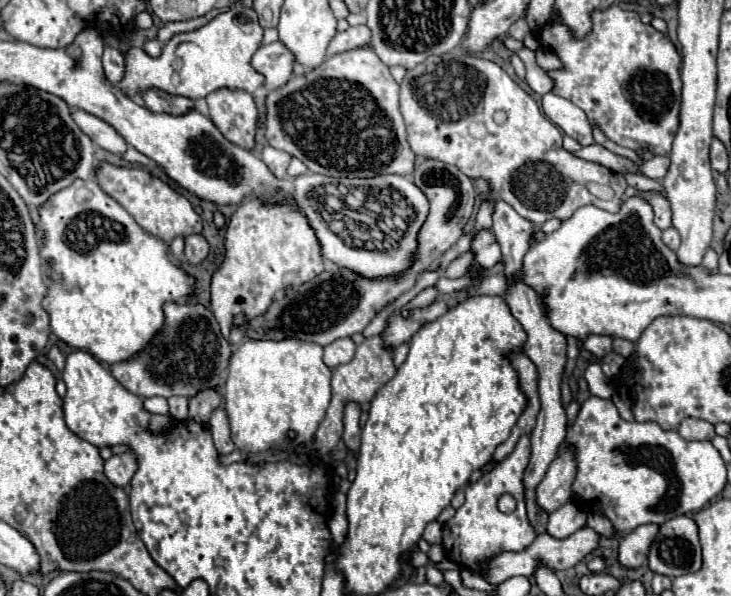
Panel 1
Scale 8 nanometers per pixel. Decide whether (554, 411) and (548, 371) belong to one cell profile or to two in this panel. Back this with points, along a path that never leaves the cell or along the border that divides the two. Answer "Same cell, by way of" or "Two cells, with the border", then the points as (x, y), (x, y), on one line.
Same cell, by way of (548, 401), (556, 391)

